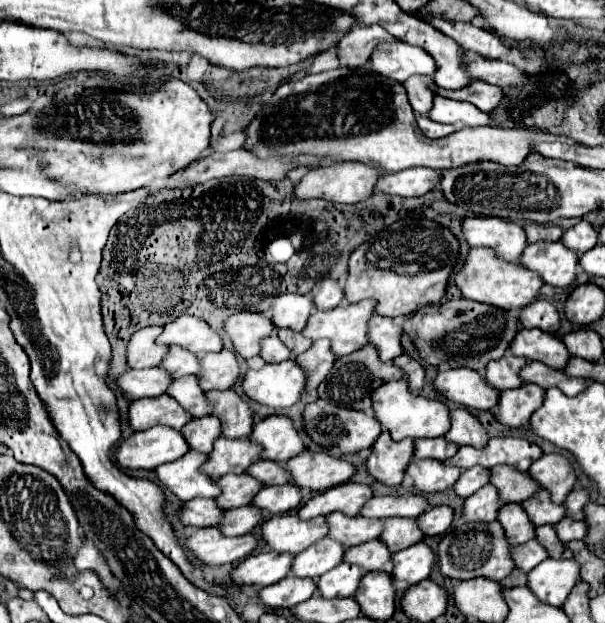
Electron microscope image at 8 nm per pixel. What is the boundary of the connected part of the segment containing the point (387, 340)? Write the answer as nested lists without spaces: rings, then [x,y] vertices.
[[[372,315],[368,321],[368,343],[376,347],[380,361],[392,361],[402,353],[400,335],[402,327],[390,317]]]

